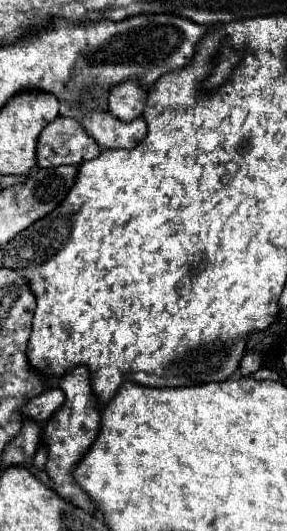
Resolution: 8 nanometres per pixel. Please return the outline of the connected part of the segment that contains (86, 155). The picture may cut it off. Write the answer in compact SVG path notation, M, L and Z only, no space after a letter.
M58 116L50 122L38 140L36 156L40 168L54 168L62 164L80 164L94 160L100 146L88 136L82 124L74 118Z

